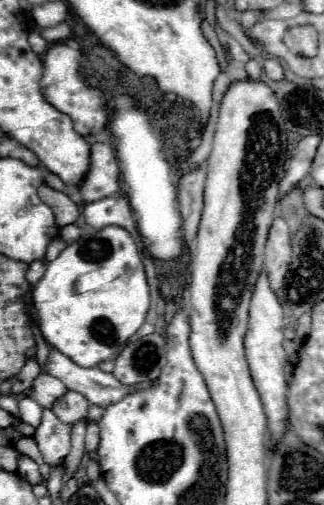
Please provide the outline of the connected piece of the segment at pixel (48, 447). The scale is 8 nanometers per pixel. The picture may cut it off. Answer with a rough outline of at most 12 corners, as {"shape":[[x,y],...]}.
{"shape":[[44,410],[34,440],[50,466],[70,452],[72,426]]}

